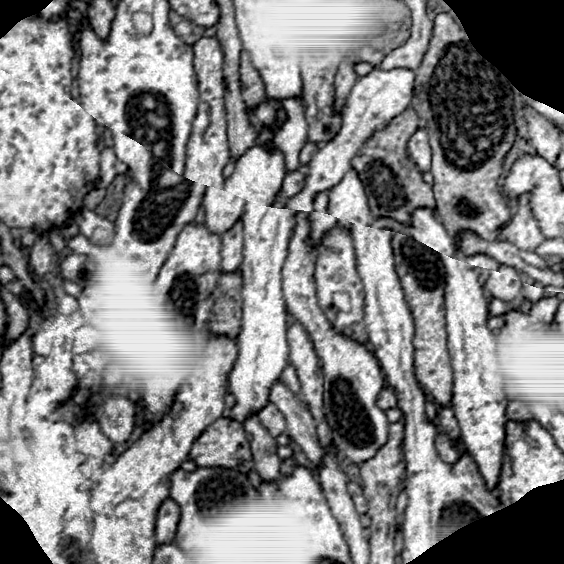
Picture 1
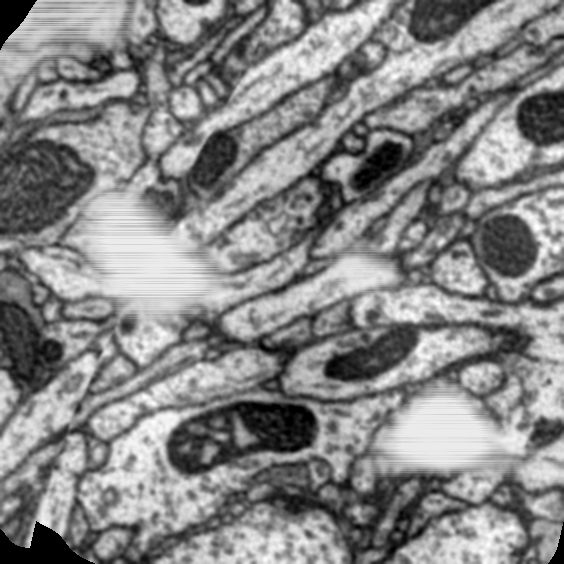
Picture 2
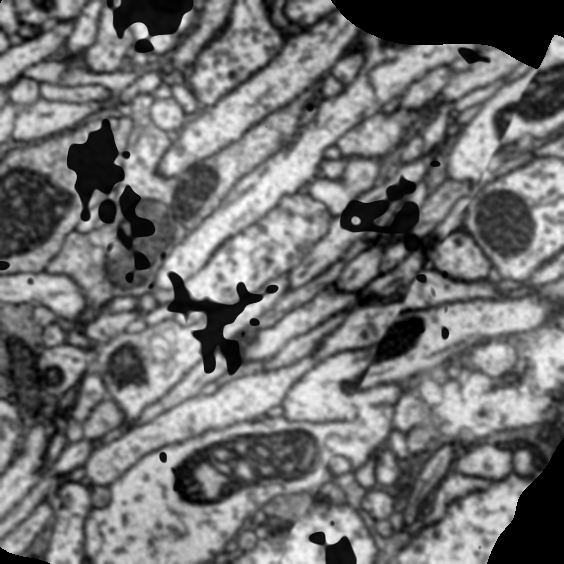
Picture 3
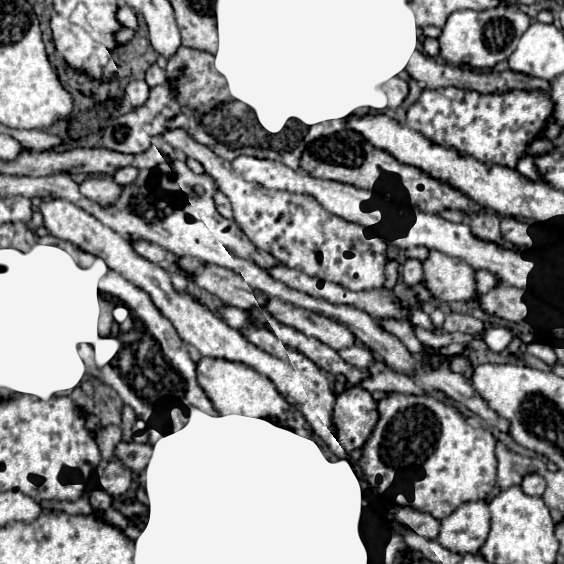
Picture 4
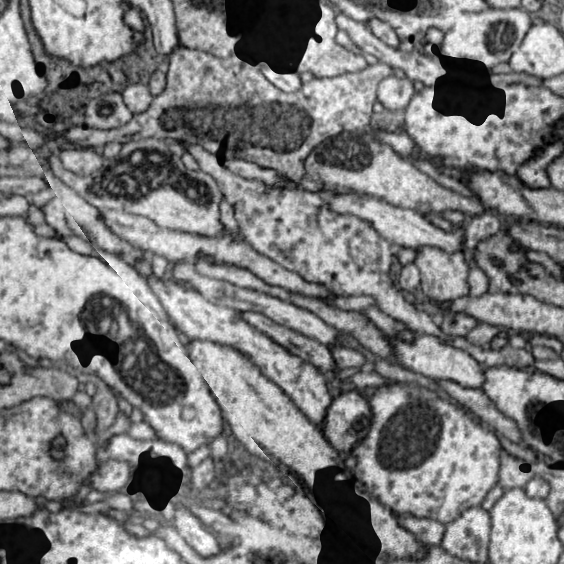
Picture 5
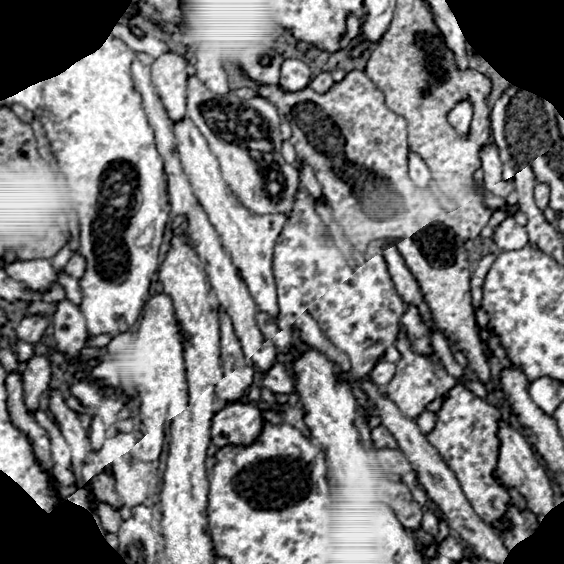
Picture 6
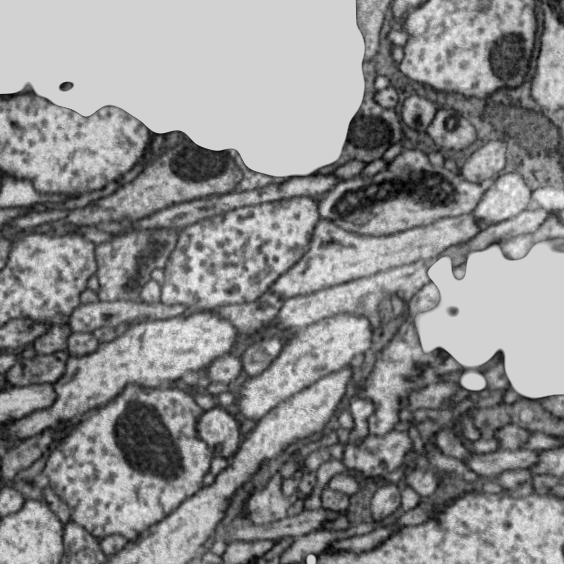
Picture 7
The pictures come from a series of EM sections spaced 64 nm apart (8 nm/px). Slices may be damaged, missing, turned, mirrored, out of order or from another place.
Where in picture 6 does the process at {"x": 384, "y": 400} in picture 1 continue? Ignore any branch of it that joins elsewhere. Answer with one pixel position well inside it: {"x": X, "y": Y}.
{"x": 381, "y": 376}

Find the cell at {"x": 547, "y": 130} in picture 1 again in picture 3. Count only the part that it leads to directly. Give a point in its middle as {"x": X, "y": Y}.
{"x": 46, "y": 115}

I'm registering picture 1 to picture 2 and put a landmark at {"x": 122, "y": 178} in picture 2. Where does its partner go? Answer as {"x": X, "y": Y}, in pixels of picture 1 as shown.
{"x": 441, "y": 186}

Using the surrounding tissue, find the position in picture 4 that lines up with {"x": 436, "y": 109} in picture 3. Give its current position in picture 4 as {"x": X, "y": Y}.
{"x": 514, "y": 328}

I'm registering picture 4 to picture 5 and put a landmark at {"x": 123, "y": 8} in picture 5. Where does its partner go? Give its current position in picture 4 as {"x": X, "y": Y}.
{"x": 123, "y": 6}

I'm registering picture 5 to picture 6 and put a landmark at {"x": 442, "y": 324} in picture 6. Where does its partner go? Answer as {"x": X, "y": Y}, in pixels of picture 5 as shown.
{"x": 413, "y": 203}

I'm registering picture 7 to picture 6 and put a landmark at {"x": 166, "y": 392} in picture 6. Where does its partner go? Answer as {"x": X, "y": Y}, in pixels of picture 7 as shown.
{"x": 282, "y": 426}

